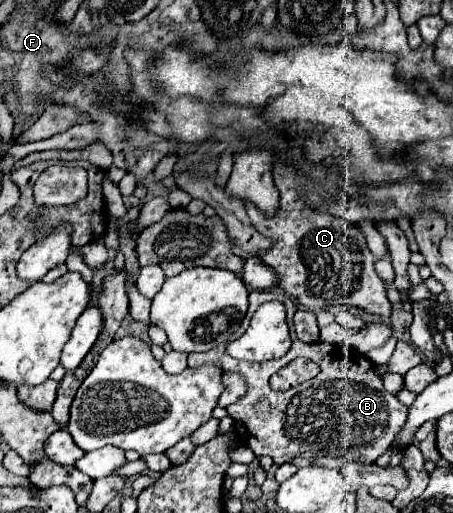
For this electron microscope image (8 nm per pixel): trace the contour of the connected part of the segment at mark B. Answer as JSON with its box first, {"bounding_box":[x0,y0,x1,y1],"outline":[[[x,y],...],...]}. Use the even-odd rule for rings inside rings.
{"bounding_box":[189,336,407,464],"outline":[[[293,336],[293,346],[285,358],[261,364],[235,360],[225,354],[225,344],[219,344],[209,352],[189,354],[189,368],[203,364],[215,364],[223,372],[237,372],[245,378],[245,396],[227,406],[227,412],[235,420],[233,428],[239,440],[247,444],[257,456],[271,456],[275,464],[289,462],[295,456],[345,456],[347,460],[373,464],[401,432],[401,426],[405,426],[407,406],[383,388],[383,380],[377,374],[373,362],[347,344],[307,344]],[[297,356],[315,360],[321,372],[313,380],[303,382],[293,390],[273,392],[269,378],[279,370],[279,362],[291,362]]]}

